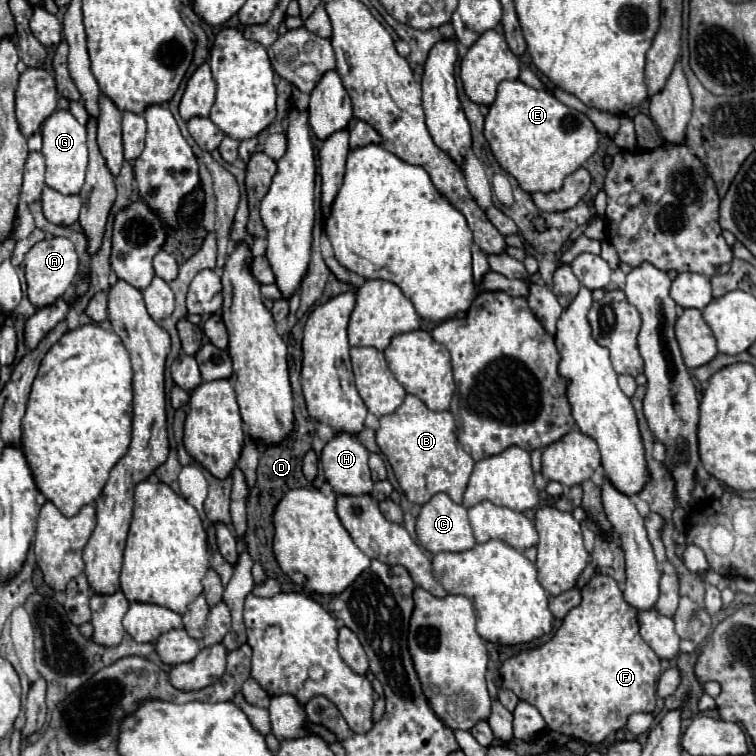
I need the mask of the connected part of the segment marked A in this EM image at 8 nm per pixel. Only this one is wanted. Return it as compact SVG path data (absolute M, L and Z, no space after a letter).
M52 237L38 241L24 257L24 273L26 273L30 303L36 305L38 309L52 305L66 293L66 289L74 283L78 275L78 255L72 241L66 237Z

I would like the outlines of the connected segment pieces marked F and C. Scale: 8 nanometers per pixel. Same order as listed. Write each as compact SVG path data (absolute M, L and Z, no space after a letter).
M594 575L582 587L582 603L564 617L562 627L548 643L506 659L500 667L502 687L514 691L520 701L534 705L552 731L572 735L588 743L600 743L610 733L624 729L628 717L636 711L652 713L660 671L662 663L658 655L638 633L636 609L622 599L618 583L608 575Z
M436 493L420 511L418 519L416 519L416 535L420 545L430 551L432 555L442 553L442 551L468 551L476 545L474 535L472 535L472 527L468 521L468 513L462 505L454 503L446 493Z

